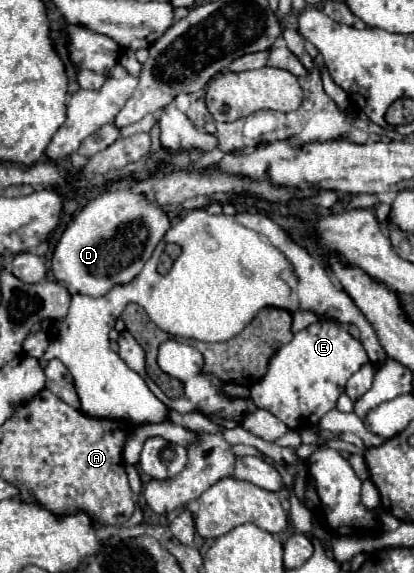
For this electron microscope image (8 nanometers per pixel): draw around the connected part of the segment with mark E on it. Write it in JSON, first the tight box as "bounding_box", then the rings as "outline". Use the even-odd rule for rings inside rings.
{"bounding_box":[251,320,369,428],"outline":[[[321,320],[297,332],[293,340],[277,350],[269,362],[267,374],[251,388],[251,400],[283,420],[289,428],[315,426],[323,414],[335,408],[337,398],[345,392],[347,380],[369,358],[359,340],[355,340],[339,322]]]}

